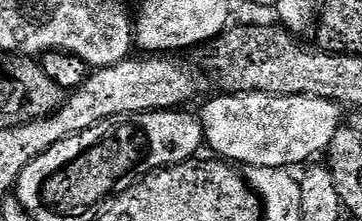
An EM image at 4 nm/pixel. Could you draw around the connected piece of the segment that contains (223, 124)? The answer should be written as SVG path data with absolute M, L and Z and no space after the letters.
M228 93L217 96L203 107L202 113L200 112L202 136L208 149L210 145L211 151L214 152L211 154L238 167L274 167L289 170L295 167L294 165L305 166L317 158L314 157L317 153L318 156L325 154L336 131L344 125L343 106L328 99L308 95L277 97L271 93Z

